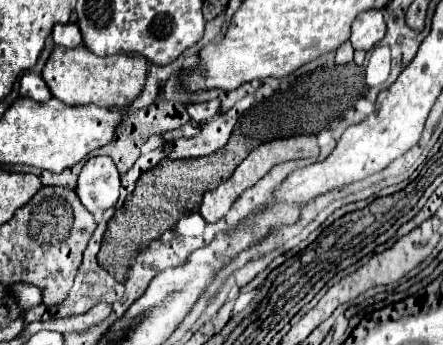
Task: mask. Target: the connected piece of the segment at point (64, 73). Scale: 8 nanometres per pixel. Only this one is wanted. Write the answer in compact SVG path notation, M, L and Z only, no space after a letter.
M82 45L76 49L54 47L50 59L44 65L42 77L52 93L66 105L98 105L104 109L128 107L136 97L140 97L146 83L146 65L140 57L96 57L88 53Z

